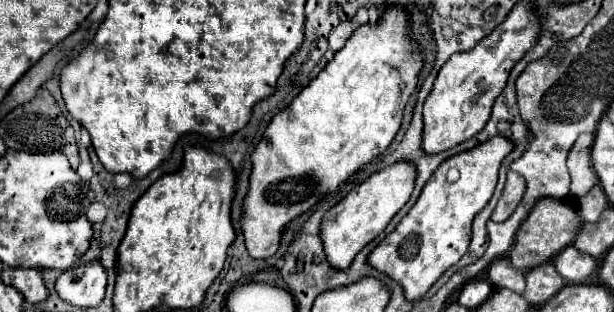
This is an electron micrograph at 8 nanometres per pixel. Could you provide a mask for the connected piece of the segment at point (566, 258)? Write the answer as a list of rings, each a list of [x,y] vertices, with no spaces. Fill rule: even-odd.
[[[568,246],[554,258],[554,268],[566,282],[578,284],[588,280],[596,272],[598,262],[584,252],[578,252],[574,246]]]

